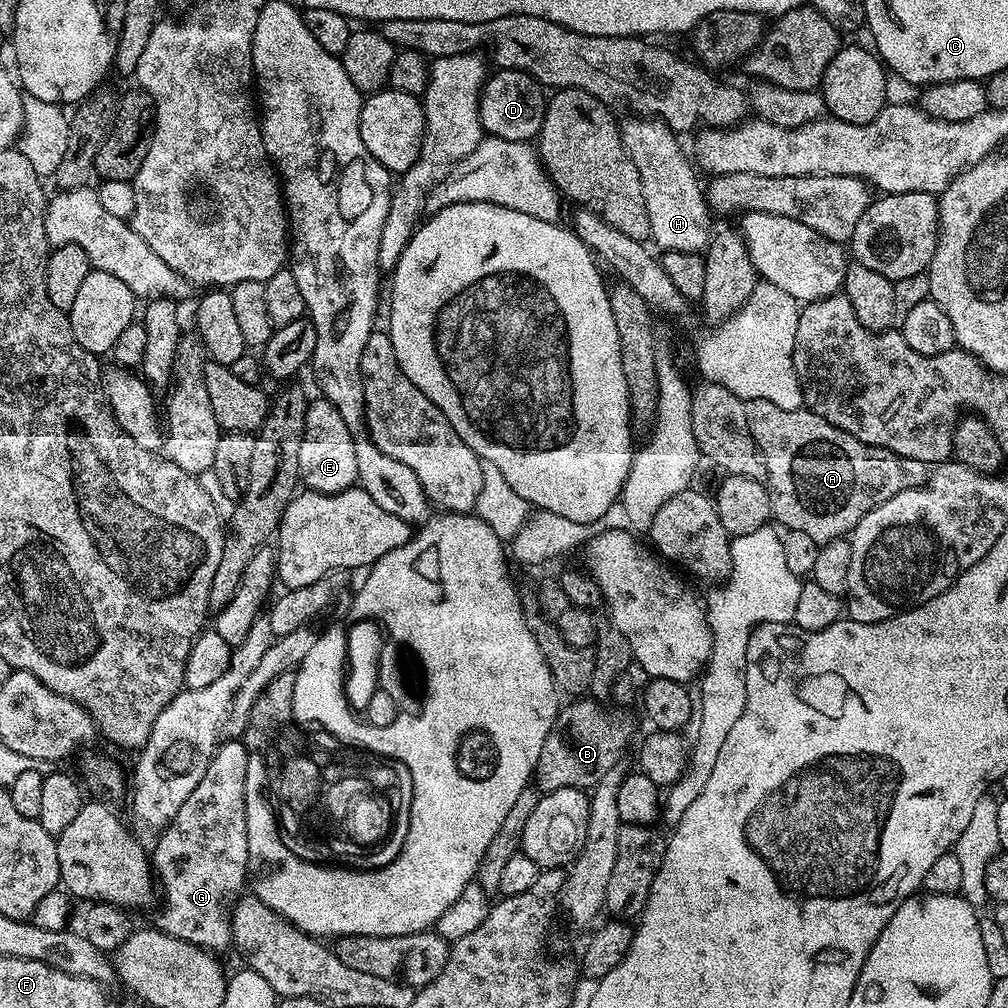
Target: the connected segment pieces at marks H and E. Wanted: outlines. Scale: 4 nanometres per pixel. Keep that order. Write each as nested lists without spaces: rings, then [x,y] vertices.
[[[628,118],[620,124],[620,137],[638,166],[642,178],[642,194],[646,198],[646,214],[650,214],[651,243],[664,252],[698,252],[707,249],[713,235],[705,189],[700,188],[693,161],[680,149],[677,133],[655,118]]]
[[[316,398],[306,410],[302,446],[298,450],[300,484],[310,492],[334,494],[353,487],[358,481],[358,458],[354,458],[354,438],[342,422],[342,414],[330,401]]]

